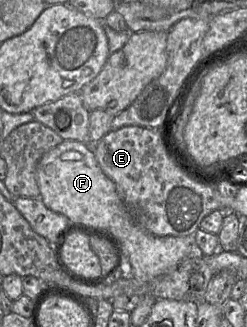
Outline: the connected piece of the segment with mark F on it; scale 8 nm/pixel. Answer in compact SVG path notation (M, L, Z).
M63 140L39 160L36 179L39 198L48 209L66 216L70 221L103 227L114 234L126 258L127 273L137 279L151 281L175 268L185 258L203 256L194 235L158 237L141 228L119 196L114 182L101 170L91 146Z

